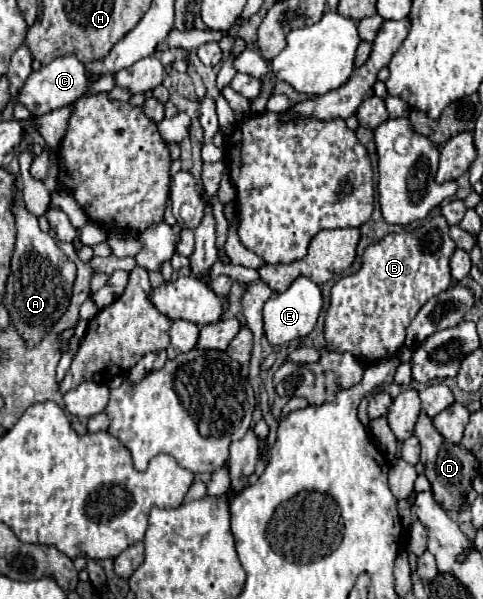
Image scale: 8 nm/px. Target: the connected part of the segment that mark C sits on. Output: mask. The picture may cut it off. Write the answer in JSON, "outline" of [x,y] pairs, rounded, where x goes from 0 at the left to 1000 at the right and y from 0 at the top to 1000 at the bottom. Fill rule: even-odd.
{"outline":[[[128,93],[128,97],[116,97],[104,107],[87,110],[79,120],[66,120],[58,127],[58,134],[50,137],[50,144],[41,147],[33,167],[46,177],[54,177],[66,190],[87,194],[87,190],[120,184],[137,174],[157,170],[182,150],[182,144],[186,144],[186,134],[174,117],[174,107],[157,93]]]}

